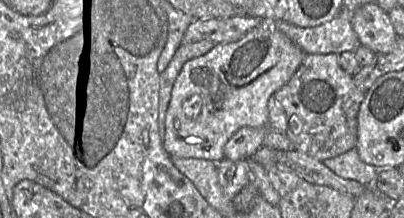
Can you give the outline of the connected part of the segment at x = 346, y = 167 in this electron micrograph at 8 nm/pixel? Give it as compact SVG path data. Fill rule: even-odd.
M355 148L322 162L339 177L354 180L365 187L374 187L377 175L381 171L363 162Z

